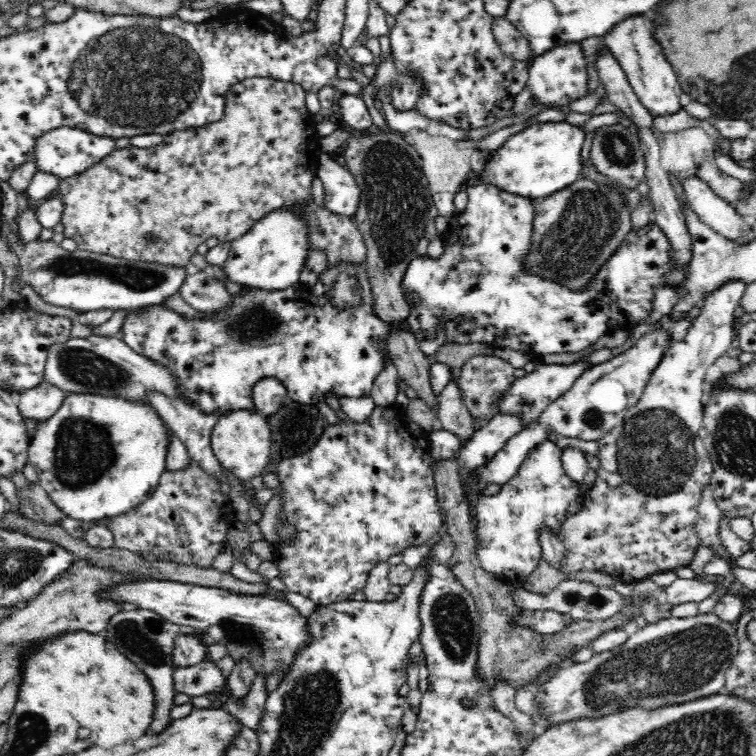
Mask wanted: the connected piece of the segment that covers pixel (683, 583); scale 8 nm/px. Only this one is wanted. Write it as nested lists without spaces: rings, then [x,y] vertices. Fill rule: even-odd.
[[[678,577],[673,584],[663,590],[662,594],[668,607],[673,607],[688,601],[702,602],[718,587],[722,586],[724,586],[723,579],[720,578],[714,580],[705,580],[705,578],[683,580],[683,578]]]

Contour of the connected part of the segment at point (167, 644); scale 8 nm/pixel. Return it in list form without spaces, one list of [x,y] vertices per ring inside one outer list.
[[[132,608],[129,611],[116,613],[108,621],[104,635],[125,657],[135,662],[136,666],[139,666],[150,679],[154,689],[156,710],[154,710],[154,720],[148,726],[147,734],[160,734],[168,726],[171,720],[170,710],[175,706],[173,698],[177,692],[174,690],[175,666],[172,663],[172,652],[178,635],[177,626],[156,612]]]

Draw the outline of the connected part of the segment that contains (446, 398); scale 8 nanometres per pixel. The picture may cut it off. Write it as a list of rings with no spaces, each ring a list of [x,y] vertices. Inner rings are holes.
[[[452,368],[450,371],[452,371],[452,380],[438,394],[439,409],[436,415],[440,428],[456,434],[461,444],[466,444],[470,438],[474,438],[473,434],[479,428],[462,399],[462,391],[457,382],[459,372],[453,371]]]

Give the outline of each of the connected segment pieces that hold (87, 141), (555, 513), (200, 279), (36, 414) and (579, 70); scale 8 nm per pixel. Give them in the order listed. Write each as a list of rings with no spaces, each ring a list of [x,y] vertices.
[[[60,127],[36,139],[33,162],[38,171],[58,175],[62,179],[68,178],[80,174],[107,157],[116,149],[114,141],[113,138],[102,138],[77,128]]]
[[[554,442],[538,444],[496,495],[482,495],[475,505],[473,524],[476,525],[476,554],[480,566],[504,582],[519,585],[537,569],[542,559],[539,541],[541,530],[548,527],[550,533],[559,539],[570,502],[582,498],[584,494],[580,493],[580,483],[564,472],[561,453],[562,450]]]
[[[192,270],[186,276],[186,280],[182,282],[179,293],[186,303],[203,313],[220,313],[221,311],[226,311],[233,302],[230,293],[226,291],[224,283],[215,277],[208,276],[203,270]]]
[[[46,381],[17,394],[18,409],[22,418],[26,417],[38,422],[52,418],[62,406],[64,399],[64,392]]]
[[[560,43],[547,53],[536,55],[528,66],[529,77],[526,87],[532,94],[532,100],[537,101],[546,109],[559,109],[569,106],[572,101],[584,98],[588,93],[588,75],[586,74],[586,58],[580,43]]]

